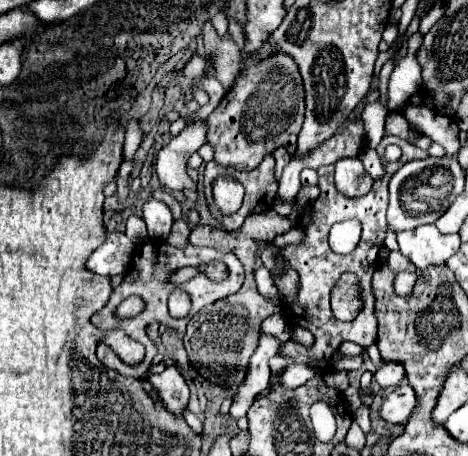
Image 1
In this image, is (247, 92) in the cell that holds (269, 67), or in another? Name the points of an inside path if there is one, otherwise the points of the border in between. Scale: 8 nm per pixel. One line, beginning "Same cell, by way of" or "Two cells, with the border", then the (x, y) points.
Same cell, by way of (252, 77)

